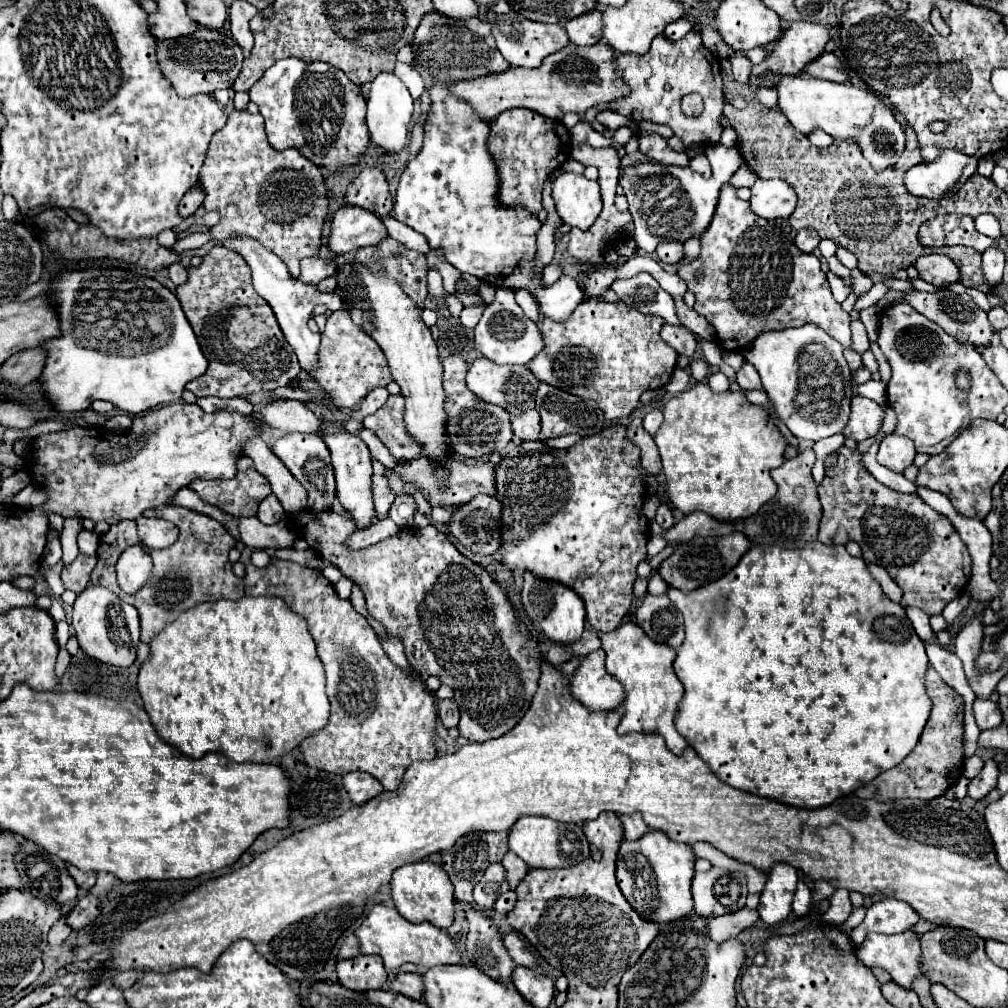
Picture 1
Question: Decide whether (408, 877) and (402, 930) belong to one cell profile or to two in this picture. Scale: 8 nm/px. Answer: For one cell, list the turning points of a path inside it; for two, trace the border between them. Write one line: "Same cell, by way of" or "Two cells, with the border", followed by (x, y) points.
Two cells, with the border (391, 904), (396, 906), (400, 915), (410, 921), (410, 923), (428, 922), (438, 929), (446, 930)

